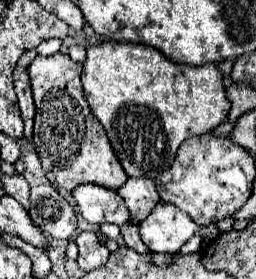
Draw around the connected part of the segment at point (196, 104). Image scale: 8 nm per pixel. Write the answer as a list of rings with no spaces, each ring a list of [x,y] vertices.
[[[105,41],[87,49],[87,61],[83,63],[81,81],[85,87],[85,97],[101,125],[105,127],[111,147],[119,157],[125,173],[129,177],[149,177],[155,179],[165,167],[175,159],[179,145],[193,135],[203,135],[223,121],[229,115],[229,99],[223,87],[223,75],[217,65],[205,63],[199,67],[181,65],[169,61],[161,51],[147,45],[117,43]]]

